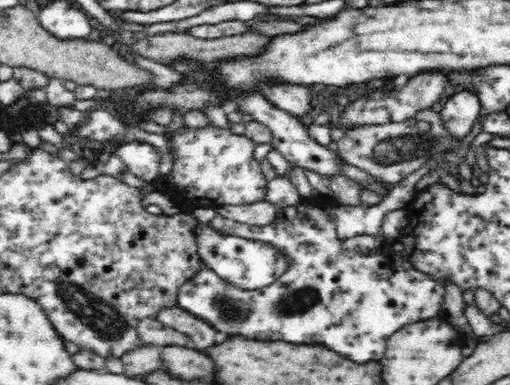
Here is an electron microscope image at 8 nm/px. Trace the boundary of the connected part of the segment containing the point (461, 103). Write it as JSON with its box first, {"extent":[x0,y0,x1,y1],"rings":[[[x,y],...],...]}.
{"extent":[440,92,481,136],"rings":[[[472,92],[451,93],[441,101],[440,114],[451,134],[466,136],[481,109],[480,99]]]}

